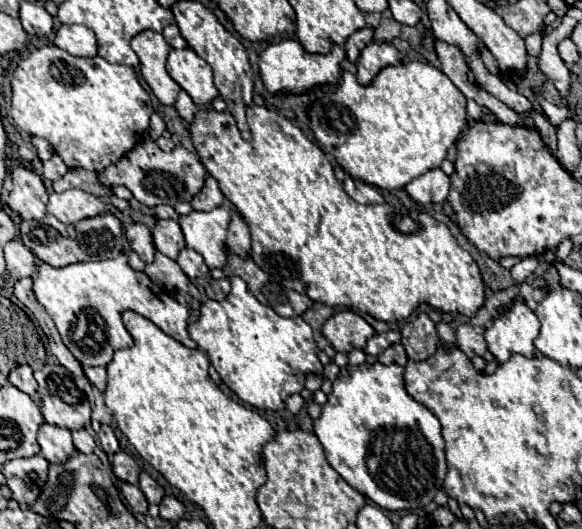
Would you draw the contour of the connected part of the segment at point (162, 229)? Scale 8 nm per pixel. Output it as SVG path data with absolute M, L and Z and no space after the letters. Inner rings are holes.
M158 220L154 230L152 230L152 236L154 236L156 250L166 254L172 260L176 260L180 250L186 248L184 234L182 234L180 224L176 220Z

